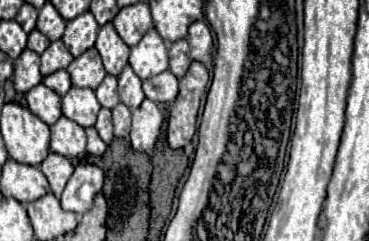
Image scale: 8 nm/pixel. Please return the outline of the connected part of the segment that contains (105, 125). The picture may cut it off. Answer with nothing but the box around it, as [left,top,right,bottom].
[94,109,114,145]

